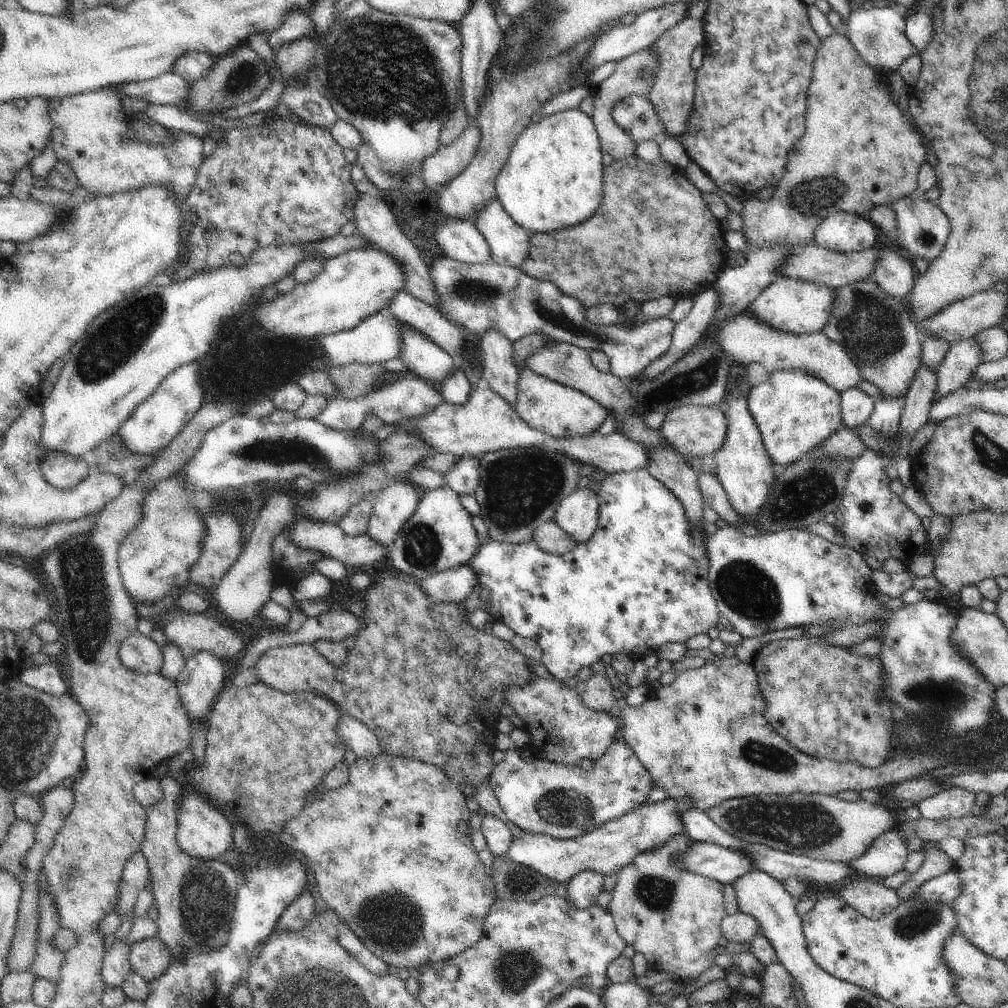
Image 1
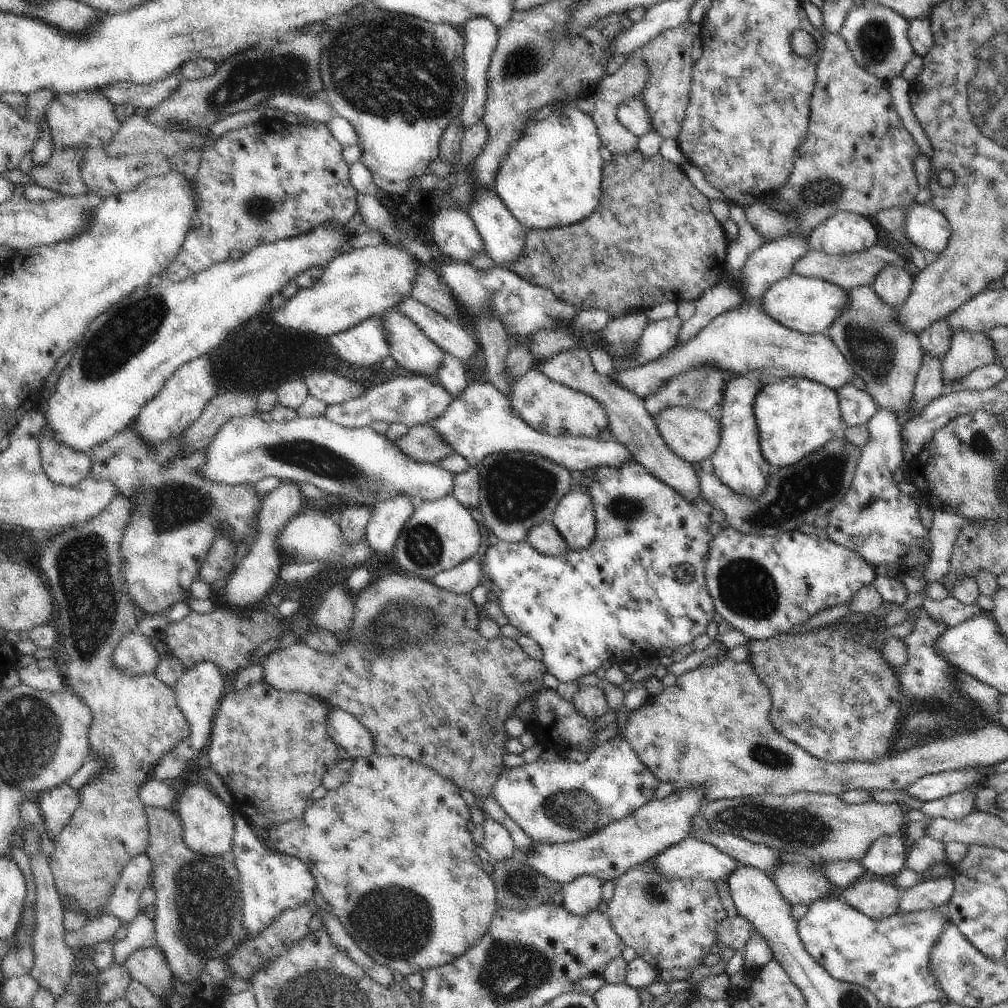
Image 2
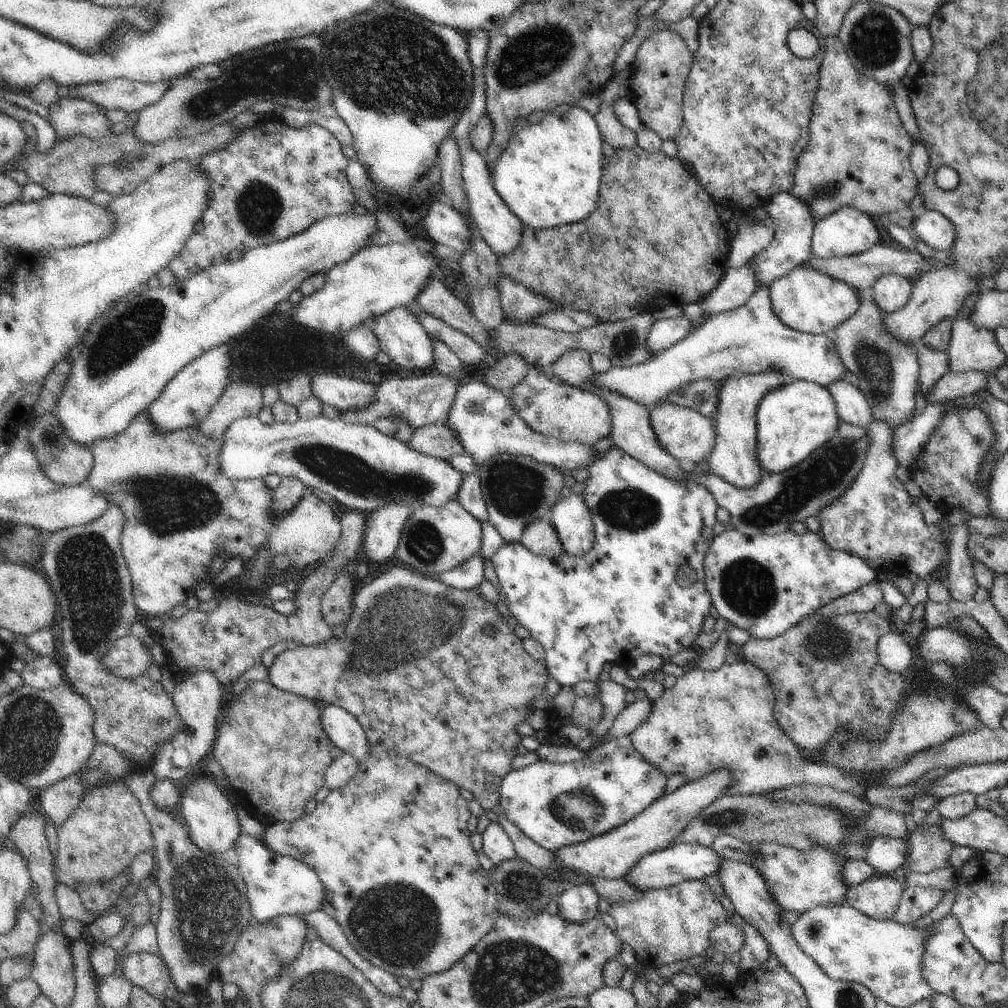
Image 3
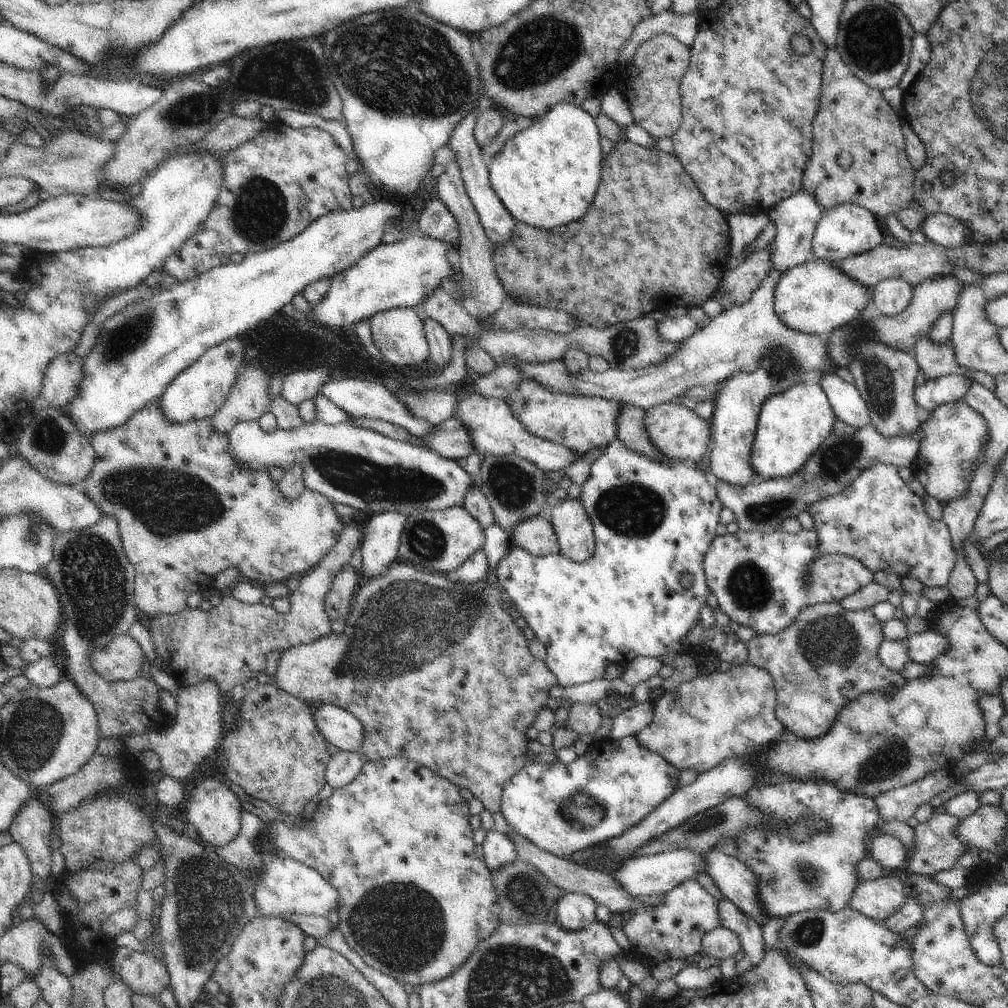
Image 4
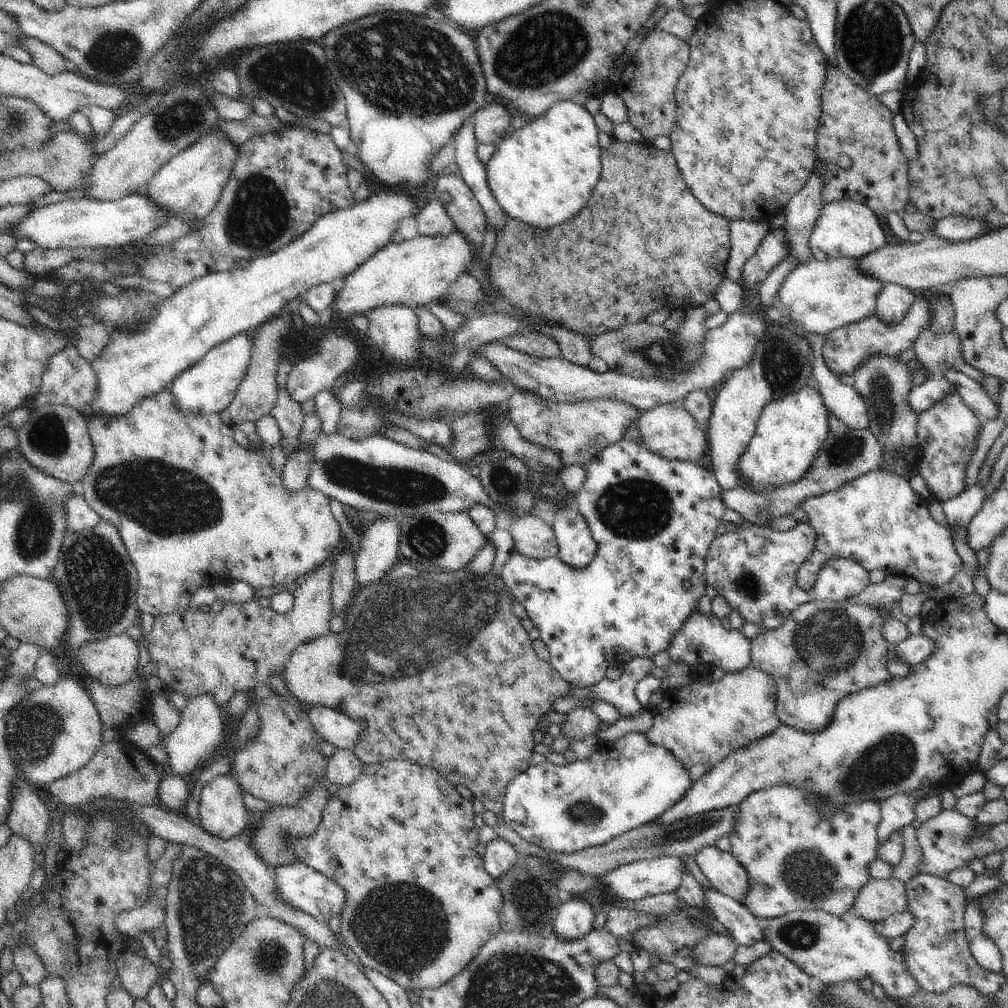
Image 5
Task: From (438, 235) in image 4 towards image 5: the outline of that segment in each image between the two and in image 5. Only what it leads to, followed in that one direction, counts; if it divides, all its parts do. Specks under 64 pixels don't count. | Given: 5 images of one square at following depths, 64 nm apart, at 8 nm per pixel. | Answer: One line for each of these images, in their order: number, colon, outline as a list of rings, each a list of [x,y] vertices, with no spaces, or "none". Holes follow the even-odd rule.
5: [[[431,198],[415,216],[417,236],[449,236],[455,226],[439,200]]]

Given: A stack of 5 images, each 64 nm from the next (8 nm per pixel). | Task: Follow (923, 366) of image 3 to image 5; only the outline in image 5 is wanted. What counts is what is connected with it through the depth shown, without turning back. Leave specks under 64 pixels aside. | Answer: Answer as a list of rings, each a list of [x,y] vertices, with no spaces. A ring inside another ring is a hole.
[[[929,326],[917,336],[915,344],[913,344],[913,350],[915,350],[915,358],[921,360],[931,376],[939,376],[943,374],[947,368],[955,368],[959,370],[961,374],[969,376],[971,380],[975,382],[981,382],[983,374],[969,366],[963,356],[961,356],[961,338],[955,330],[947,332],[947,334],[935,334]]]

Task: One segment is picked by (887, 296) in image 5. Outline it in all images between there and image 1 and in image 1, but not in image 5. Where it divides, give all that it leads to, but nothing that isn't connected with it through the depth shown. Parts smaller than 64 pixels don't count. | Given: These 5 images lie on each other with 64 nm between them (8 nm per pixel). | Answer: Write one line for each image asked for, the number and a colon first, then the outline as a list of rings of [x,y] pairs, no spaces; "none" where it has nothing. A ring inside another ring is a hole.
1: [[[881,250],[871,278],[889,298],[905,300],[915,286],[917,272],[903,258],[899,258],[899,252],[895,254],[893,250]]]
2: [[[901,268],[881,270],[871,284],[871,290],[885,302],[885,306],[899,310],[903,302],[909,298],[913,288],[913,274]]]
3: [[[881,276],[873,286],[873,302],[883,314],[893,314],[905,308],[911,298],[913,282],[901,276]]]
4: [[[883,280],[873,288],[873,304],[887,318],[895,318],[907,310],[911,298],[913,288],[901,280]]]

